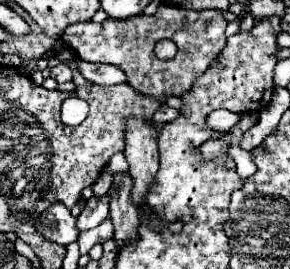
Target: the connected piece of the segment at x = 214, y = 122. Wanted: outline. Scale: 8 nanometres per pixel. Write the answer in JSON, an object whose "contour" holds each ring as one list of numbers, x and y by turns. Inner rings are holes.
{"contour":[[219,109,208,115,206,123,213,130,225,132,236,125,239,119,239,114,232,113,225,109]]}

